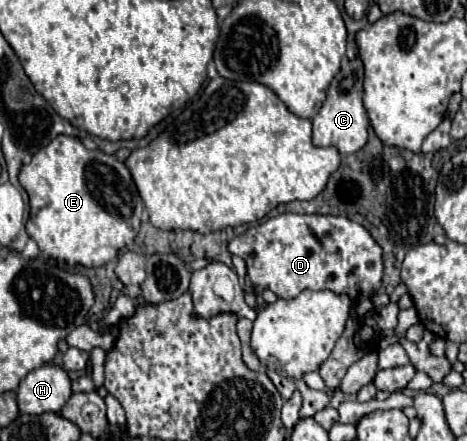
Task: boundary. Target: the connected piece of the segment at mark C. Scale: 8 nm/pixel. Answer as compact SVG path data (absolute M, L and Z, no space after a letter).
M355 56L353 60L349 60L349 70L339 70L337 76L331 80L331 86L327 90L327 100L313 118L315 146L335 146L341 154L353 154L365 146L369 118L363 106L363 78L365 78L363 60Z

